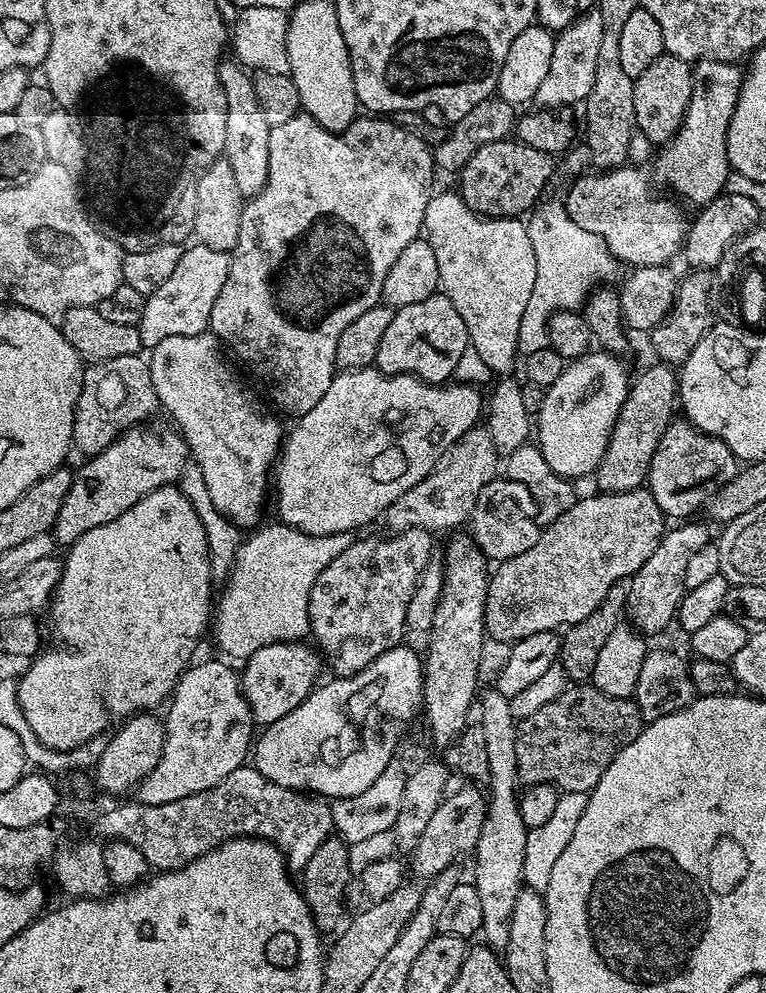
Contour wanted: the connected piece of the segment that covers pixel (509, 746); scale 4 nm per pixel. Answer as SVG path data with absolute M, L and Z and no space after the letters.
M495 686L479 697L478 727L482 730L488 774L486 788L490 793L482 834L476 843L476 877L474 883L482 897L483 943L496 950L503 950L510 938L510 914L514 914L514 902L524 884L524 863L526 862L526 838L529 828L522 822L518 785L521 783L516 769L515 744L518 722L512 716L510 699Z

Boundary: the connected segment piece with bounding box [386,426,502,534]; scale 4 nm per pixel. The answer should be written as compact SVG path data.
M484 426L468 431L457 444L448 451L448 455L436 465L434 471L422 478L418 486L406 490L389 506L386 521L393 533L405 532L411 528L425 528L428 532L439 534L447 528L467 525L472 511L478 502L478 494L493 480L497 479L502 457L496 452L494 441Z

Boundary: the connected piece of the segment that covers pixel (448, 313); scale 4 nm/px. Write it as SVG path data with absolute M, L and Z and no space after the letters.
M437 294L426 298L426 302L414 302L414 306L402 306L393 311L390 326L386 326L386 334L382 334L382 343L378 345L375 367L386 376L417 376L426 384L439 386L455 377L458 361L467 348L466 323L462 322L450 298Z

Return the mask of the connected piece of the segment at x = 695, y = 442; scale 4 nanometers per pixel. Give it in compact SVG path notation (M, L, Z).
M676 418L671 421L668 428L661 435L656 453L650 462L646 487L654 494L654 502L658 502L660 509L664 511L665 517L680 516L676 518L692 518L696 511L703 509L711 500L714 493L718 491L726 482L735 478L738 471L738 461L736 455L716 436L707 436L693 424L689 424L687 419Z

